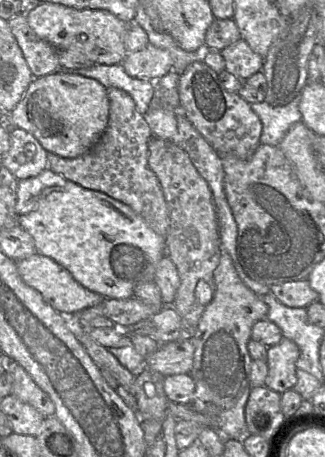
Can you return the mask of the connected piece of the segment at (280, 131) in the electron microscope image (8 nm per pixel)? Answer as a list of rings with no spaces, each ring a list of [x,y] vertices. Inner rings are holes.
[[[297,95],[284,106],[271,106],[265,101],[250,104],[262,123],[261,144],[278,146],[288,129],[301,121],[300,100],[300,95]]]

